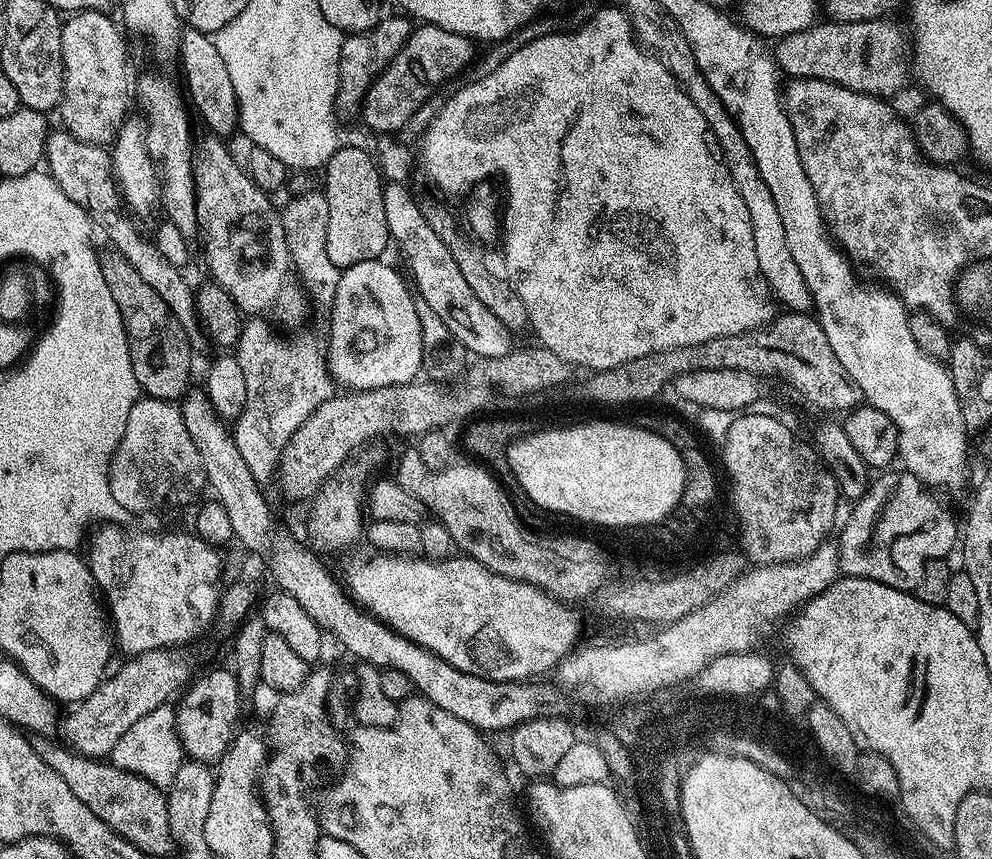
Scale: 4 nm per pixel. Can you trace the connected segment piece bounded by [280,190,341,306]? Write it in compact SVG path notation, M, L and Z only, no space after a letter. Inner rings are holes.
M323 191L304 192L301 196L294 197L285 208L282 208L280 221L299 279L306 285L307 291L313 297L316 295L324 306L331 305L341 269L336 268L334 262L330 262L330 254L326 254L326 222L330 222L330 206Z

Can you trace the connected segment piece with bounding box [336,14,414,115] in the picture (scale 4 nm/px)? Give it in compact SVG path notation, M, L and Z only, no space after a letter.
M402 14L400 16L383 17L373 29L361 33L349 33L343 42L342 54L339 56L339 90L336 95L336 106L341 113L355 115L363 103L365 94L368 92L373 82L380 76L385 66L397 56L398 50L407 42L409 34L414 30L413 23L409 17Z

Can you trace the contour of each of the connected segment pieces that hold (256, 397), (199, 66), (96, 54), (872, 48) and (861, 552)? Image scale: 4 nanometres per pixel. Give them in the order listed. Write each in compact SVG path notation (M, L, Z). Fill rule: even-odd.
M252 318L245 323L240 341L234 346L234 354L238 358L238 366L242 366L242 378L246 378L246 406L244 413L234 421L234 435L238 454L250 468L250 474L260 485L267 485L277 475L277 468L286 444L294 432L317 410L318 406L334 395L334 381L328 373L328 361L325 349L312 336L304 336L301 340L279 340L266 325L263 319Z
M185 27L180 34L178 55L180 68L184 71L183 87L191 107L195 111L197 108L213 135L229 138L239 127L240 111L234 94L234 82L230 82L230 73L226 70L226 62L222 62L222 57L218 54L215 39L202 30Z
M73 12L63 21L62 24L62 62L64 63L64 97L58 109L58 116L64 119L62 124L63 131L74 134L74 138L78 138L82 142L90 142L101 146L108 146L115 141L120 128L124 125L125 120L129 119L128 112L128 92L130 96L130 80L128 84L128 50L124 46L125 33L122 31L121 25L112 21L113 17L107 12Z
M883 18L870 21L819 21L806 30L796 31L792 35L781 37L774 48L777 67L793 79L811 79L832 81L846 86L858 93L866 93L881 98L892 98L908 84L908 75L914 72L914 44L909 33L898 25Z
M884 470L871 481L866 494L851 505L848 521L839 529L840 571L870 578L901 590L915 590L931 560L943 560L958 544L958 520L914 474Z

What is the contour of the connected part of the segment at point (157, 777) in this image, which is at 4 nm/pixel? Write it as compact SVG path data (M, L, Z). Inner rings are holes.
M171 703L150 710L150 714L142 714L142 718L138 718L138 722L134 722L134 726L130 726L122 738L118 738L110 754L110 762L114 767L138 774L161 790L171 788L185 759L186 753L180 741L178 712Z

